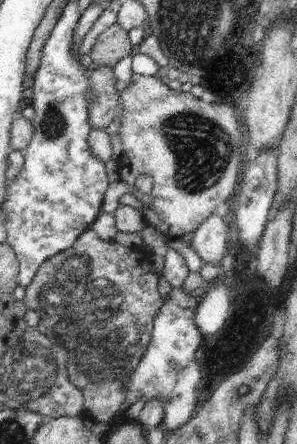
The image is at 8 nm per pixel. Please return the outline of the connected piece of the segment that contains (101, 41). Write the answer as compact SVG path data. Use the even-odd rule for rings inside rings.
M116 22L96 38L90 57L96 65L111 69L121 59L134 52L135 47L130 44L128 32Z

